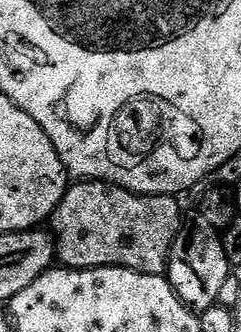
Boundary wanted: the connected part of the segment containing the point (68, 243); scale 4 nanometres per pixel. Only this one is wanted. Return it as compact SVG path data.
M76 181L68 185L49 219L58 261L69 270L120 266L142 274L166 275L171 245L181 225L179 201L169 194L134 194L114 182Z

